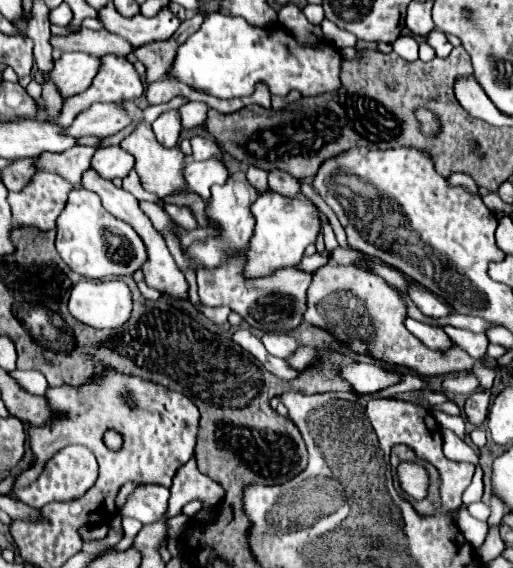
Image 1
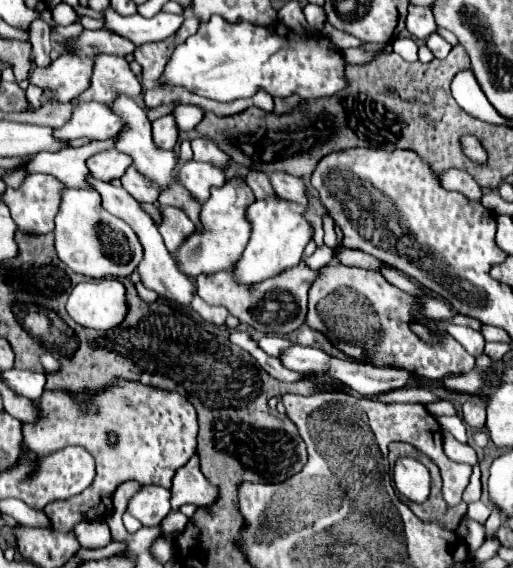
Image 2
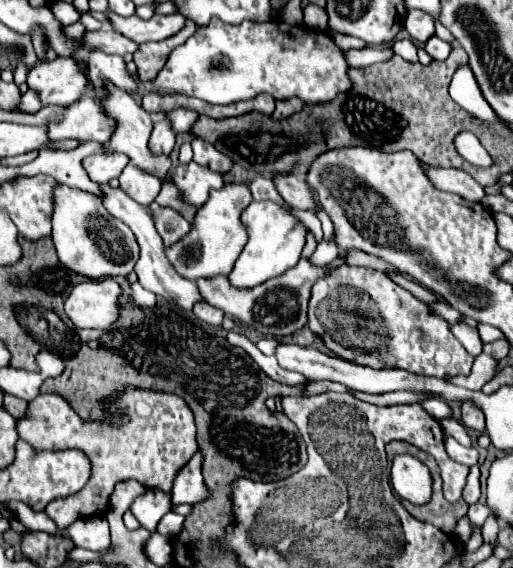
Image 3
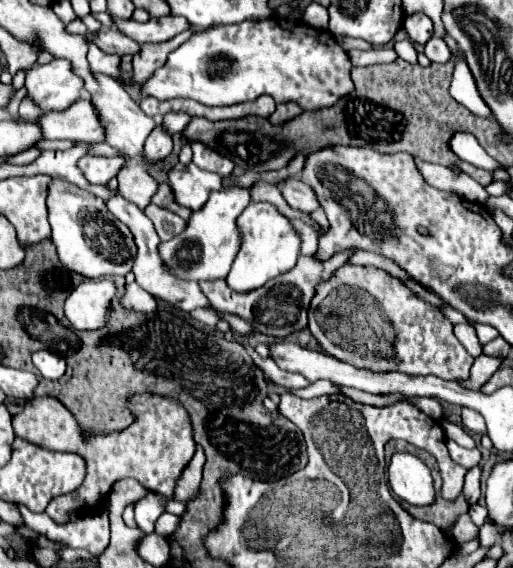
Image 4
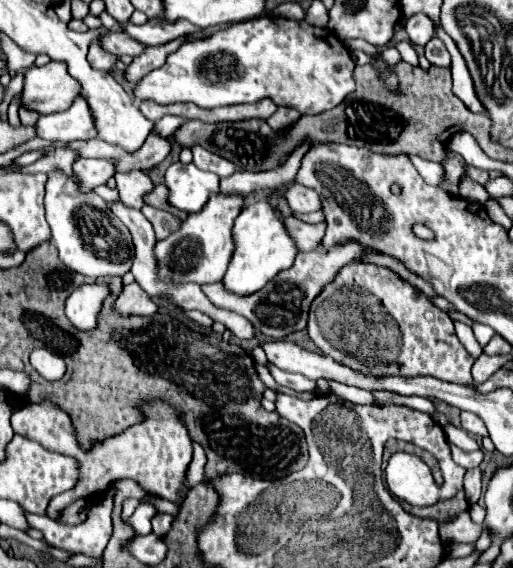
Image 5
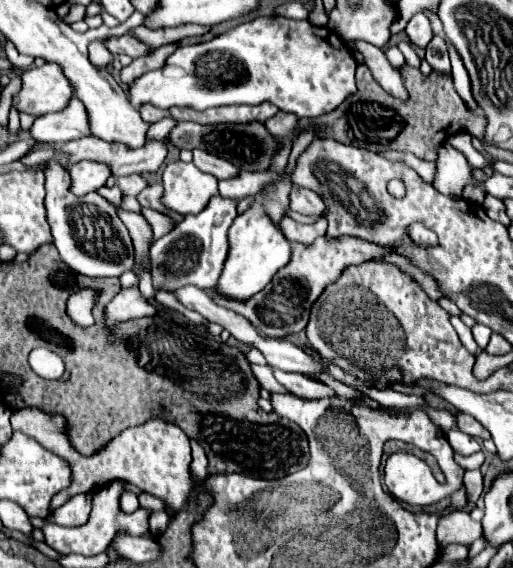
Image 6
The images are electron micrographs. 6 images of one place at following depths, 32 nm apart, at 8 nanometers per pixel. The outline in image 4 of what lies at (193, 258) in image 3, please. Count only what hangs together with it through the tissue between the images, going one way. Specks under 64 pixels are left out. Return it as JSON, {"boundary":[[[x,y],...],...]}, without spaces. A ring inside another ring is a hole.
{"boundary":[[[226,188],[212,192],[204,208],[192,212],[184,232],[176,234],[168,242],[160,242],[158,254],[164,266],[182,280],[212,282],[224,278],[240,246],[240,238],[236,232],[236,218],[248,206],[248,202],[250,202],[250,192],[242,188]],[[226,240],[228,240],[228,254],[226,254]]]}

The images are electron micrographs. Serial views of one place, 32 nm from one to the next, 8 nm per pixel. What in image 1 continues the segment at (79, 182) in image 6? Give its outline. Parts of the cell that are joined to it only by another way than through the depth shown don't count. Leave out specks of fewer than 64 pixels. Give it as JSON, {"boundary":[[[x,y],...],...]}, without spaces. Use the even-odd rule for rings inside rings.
{"boundary":[[[120,146],[96,150],[90,162],[90,168],[104,180],[124,178],[132,170],[132,166],[134,166],[134,156],[124,152]]]}

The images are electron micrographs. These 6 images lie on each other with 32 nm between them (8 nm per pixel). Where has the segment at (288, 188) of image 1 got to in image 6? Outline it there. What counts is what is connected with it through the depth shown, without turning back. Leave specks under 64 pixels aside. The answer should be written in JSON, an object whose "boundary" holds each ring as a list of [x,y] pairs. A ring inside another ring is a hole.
{"boundary":[[[294,188],[290,192],[290,210],[296,210],[306,216],[326,216],[326,206],[314,192],[306,188]]]}

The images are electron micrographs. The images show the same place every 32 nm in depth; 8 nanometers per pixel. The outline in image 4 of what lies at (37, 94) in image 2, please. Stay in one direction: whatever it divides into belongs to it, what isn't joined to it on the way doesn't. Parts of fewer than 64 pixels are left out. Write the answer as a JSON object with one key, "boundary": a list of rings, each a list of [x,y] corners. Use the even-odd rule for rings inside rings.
{"boundary":[[[25,96],[19,106],[19,115],[25,121],[34,122],[40,113],[41,110],[39,106],[34,104],[34,102],[32,102],[28,96]]]}

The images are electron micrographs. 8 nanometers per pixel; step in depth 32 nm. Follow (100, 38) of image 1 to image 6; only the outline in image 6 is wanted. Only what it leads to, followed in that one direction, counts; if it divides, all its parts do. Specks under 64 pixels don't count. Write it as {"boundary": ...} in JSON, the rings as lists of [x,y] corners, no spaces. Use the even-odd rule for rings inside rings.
{"boundary":[[[132,34],[120,36],[120,38],[110,38],[108,42],[104,42],[106,48],[118,56],[118,54],[128,54],[130,58],[138,58],[138,56],[148,56],[152,52],[152,48],[148,44],[144,44],[142,40],[138,40]]]}

